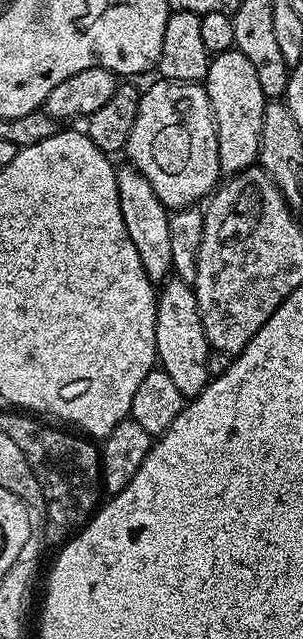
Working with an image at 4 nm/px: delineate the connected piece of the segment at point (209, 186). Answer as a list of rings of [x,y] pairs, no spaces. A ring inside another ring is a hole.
[[[157,81],[147,88],[146,94],[144,90],[139,97],[136,124],[132,124],[132,132],[126,141],[124,154],[125,157],[130,157],[127,158],[129,165],[139,170],[144,180],[148,180],[148,184],[152,184],[152,192],[156,192],[167,211],[173,212],[201,203],[219,185],[222,169],[218,159],[214,113],[205,89],[192,82]]]

